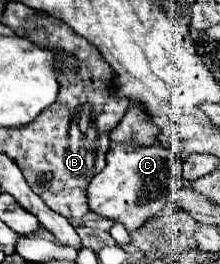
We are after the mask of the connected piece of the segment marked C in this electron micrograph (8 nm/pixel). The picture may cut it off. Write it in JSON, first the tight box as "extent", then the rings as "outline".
{"extent":[88,143,184,231],"outline":[[[160,143],[130,145],[130,149],[112,145],[106,155],[106,167],[88,185],[88,205],[92,211],[120,221],[128,231],[134,231],[154,217],[154,213],[160,213],[168,205],[168,195],[182,187],[184,179],[182,171],[178,171],[178,155],[172,149]]]}

